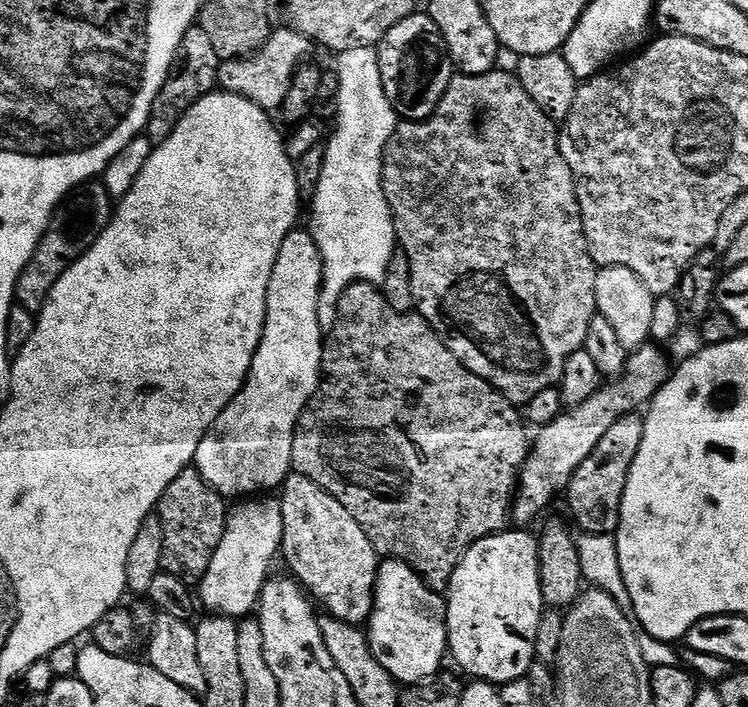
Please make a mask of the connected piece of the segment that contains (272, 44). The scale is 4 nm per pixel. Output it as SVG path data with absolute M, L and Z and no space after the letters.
M287 26L273 31L268 40L261 46L258 52L243 60L225 60L216 72L216 83L219 91L229 92L235 96L245 96L250 102L254 102L265 112L272 114L283 109L286 90L297 68L309 59L308 48L310 41L299 32L292 31Z

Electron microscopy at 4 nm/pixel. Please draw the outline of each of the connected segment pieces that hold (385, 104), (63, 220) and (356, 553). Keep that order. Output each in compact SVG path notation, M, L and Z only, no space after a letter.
M372 46L351 48L339 53L335 60L336 129L333 132L331 129L327 137L324 165L316 192L310 197L310 231L316 239L324 267L318 302L318 322L324 330L334 326L340 295L351 284L383 285L386 266L390 266L392 253L398 248L392 211L380 182L384 147L394 134L398 117L382 90L377 49Z
M89 182L72 189L52 211L48 228L42 234L30 262L26 262L22 274L18 274L15 303L33 314L40 313L50 290L54 290L54 282L58 282L58 278L62 278L74 261L100 237L113 215L114 201L103 183Z
M289 474L284 479L282 491L278 496L282 510L282 558L301 588L317 605L325 608L327 615L333 620L341 620L357 626L367 625L376 598L376 570L378 553L376 547L366 538L362 526L354 522L350 510L338 502L322 486L310 482L310 478Z

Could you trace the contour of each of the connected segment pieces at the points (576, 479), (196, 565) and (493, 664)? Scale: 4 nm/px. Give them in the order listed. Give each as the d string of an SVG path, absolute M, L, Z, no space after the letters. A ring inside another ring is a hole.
M639 411L627 412L602 438L598 438L598 446L590 450L582 466L576 468L566 489L568 508L576 519L575 527L581 533L590 535L613 535L616 530L617 517L620 514L622 498L626 490L626 478L630 474L630 466L634 462L634 454L638 454L638 446L642 446L644 433L644 416Z
M189 466L166 486L164 497L158 505L162 522L162 568L174 578L199 582L207 572L218 544L222 541L227 522L225 497L219 496L202 479L195 467Z
M505 530L494 536L482 538L458 562L448 584L448 652L456 659L459 671L473 681L485 680L487 684L503 686L523 680L536 660L536 635L538 622L546 611L540 585L538 566L538 540L528 530Z

